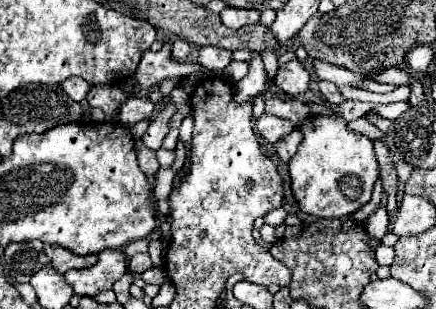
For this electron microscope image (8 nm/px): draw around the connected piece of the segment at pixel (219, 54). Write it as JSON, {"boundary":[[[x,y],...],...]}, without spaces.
{"boundary":[[[200,47],[198,51],[198,63],[212,69],[212,71],[220,71],[230,63],[232,51],[228,49],[220,49],[220,47]]]}

